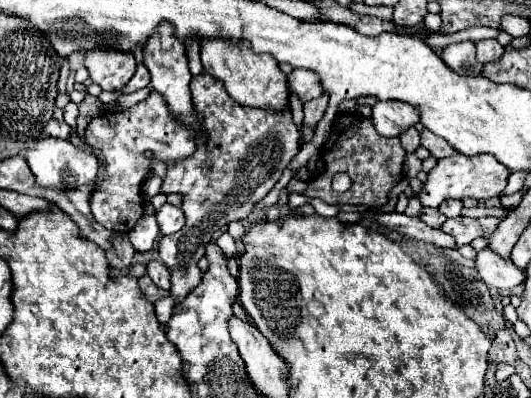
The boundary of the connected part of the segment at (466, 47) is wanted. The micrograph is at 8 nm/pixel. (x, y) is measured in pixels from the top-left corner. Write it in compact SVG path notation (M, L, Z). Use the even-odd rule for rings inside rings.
M462 41L462 43L452 43L452 45L444 47L440 57L444 59L446 65L456 69L456 73L476 77L482 71L482 63L478 63L474 53L476 53L474 43L472 41Z

